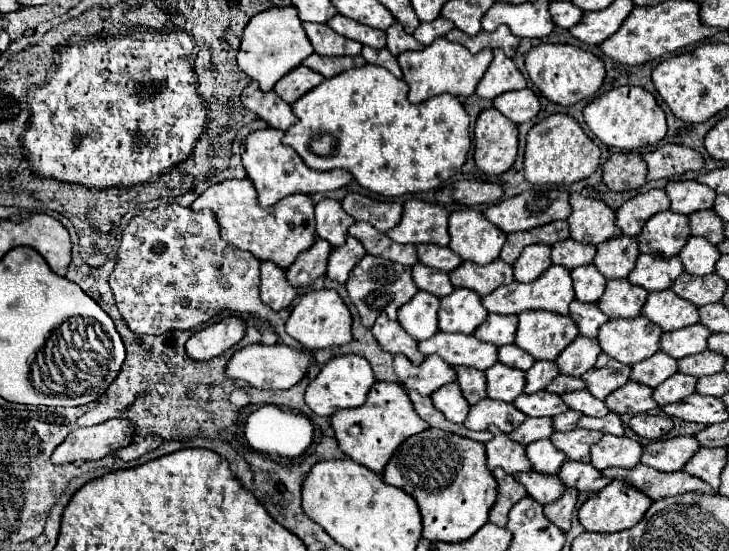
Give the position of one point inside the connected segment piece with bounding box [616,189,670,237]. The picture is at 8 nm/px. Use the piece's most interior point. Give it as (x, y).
(631, 217)

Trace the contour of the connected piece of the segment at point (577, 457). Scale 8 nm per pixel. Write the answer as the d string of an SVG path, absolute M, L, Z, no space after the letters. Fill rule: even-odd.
M572 429L568 433L552 433L550 441L556 449L564 451L570 461L590 461L590 447L598 443L602 437L600 431L586 431L586 429Z

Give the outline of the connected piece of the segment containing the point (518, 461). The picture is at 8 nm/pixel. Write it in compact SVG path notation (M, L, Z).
M492 427L488 431L494 435L492 441L486 443L486 457L488 457L488 469L490 471L496 467L502 467L510 475L514 475L514 473L532 469L532 465L526 457L526 451L520 443L510 441L508 435L498 431L498 427Z

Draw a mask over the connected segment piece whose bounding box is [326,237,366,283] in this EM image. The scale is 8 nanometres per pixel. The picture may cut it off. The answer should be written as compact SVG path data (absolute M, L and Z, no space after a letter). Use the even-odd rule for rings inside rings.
M348 237L342 247L336 247L332 255L328 257L328 271L326 277L338 283L346 283L348 273L356 267L356 263L366 255L364 247L360 241L354 237Z

